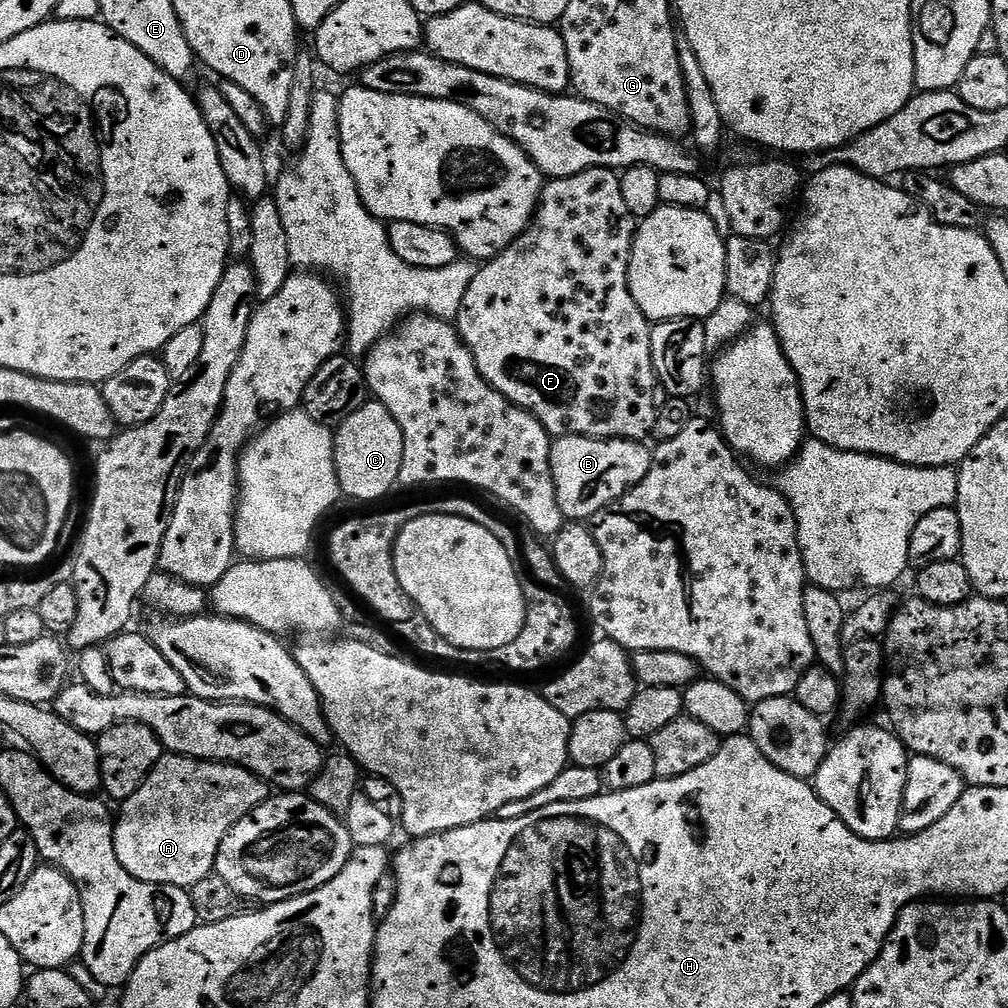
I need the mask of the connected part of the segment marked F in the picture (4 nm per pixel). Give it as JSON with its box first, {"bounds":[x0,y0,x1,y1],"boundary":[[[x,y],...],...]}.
{"bounds":[454,168,658,441],"boundary":[[[591,168],[582,174],[574,174],[561,180],[549,179],[540,194],[540,203],[536,205],[536,215],[533,216],[526,231],[509,248],[477,267],[470,282],[470,290],[466,290],[466,298],[462,298],[462,310],[456,315],[454,327],[464,339],[464,344],[470,350],[482,378],[514,406],[518,406],[523,412],[529,412],[553,438],[595,436],[643,441],[653,435],[658,409],[658,401],[656,402],[658,381],[652,365],[652,324],[642,314],[642,310],[638,310],[628,285],[632,238],[637,227],[637,221],[630,214],[622,198],[619,175],[613,169]]]}

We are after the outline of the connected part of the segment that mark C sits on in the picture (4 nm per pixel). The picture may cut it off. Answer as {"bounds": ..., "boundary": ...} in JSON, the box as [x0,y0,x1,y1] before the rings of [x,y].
{"bounds":[334,398,404,500],"boundary":[[[375,398],[369,399],[367,404],[363,404],[346,422],[342,422],[340,427],[334,432],[334,462],[336,463],[336,473],[340,483],[340,491],[345,497],[352,500],[380,500],[393,487],[397,487],[400,479],[400,467],[404,461],[404,439],[402,430],[398,422],[394,422],[394,414],[386,410],[386,406],[379,404]]]}

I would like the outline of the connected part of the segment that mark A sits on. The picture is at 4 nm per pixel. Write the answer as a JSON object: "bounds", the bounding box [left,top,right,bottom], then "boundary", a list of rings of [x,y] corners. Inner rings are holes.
{"bounds":[114,754,269,890],"boundary":[[[175,754],[161,755],[160,761],[153,766],[152,772],[142,782],[142,786],[129,800],[125,800],[119,805],[120,816],[118,812],[114,820],[114,850],[118,854],[118,862],[122,862],[122,866],[126,871],[142,882],[178,886],[179,888],[187,888],[190,890],[195,884],[202,882],[202,878],[213,875],[216,866],[216,855],[228,831],[230,831],[247,812],[253,812],[261,802],[268,799],[269,795],[269,785],[265,784],[260,777],[255,776],[253,772],[247,772],[247,770],[240,767],[239,764],[222,764],[211,760],[195,760],[192,756],[178,756]]]}

